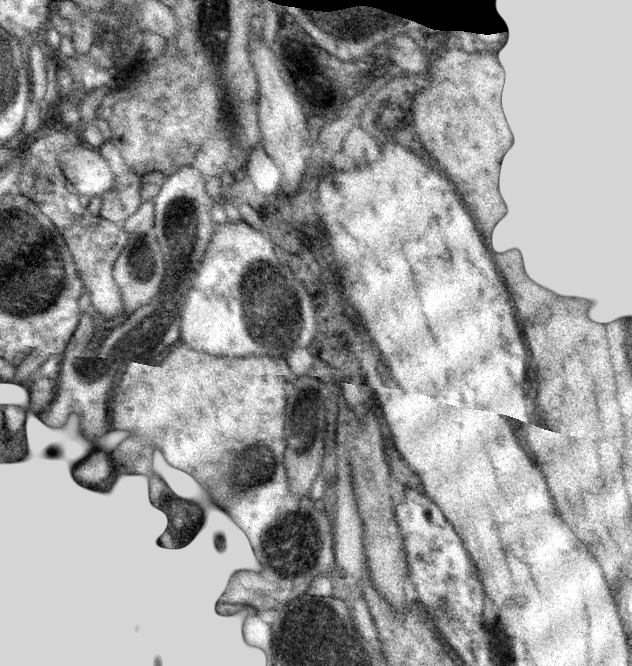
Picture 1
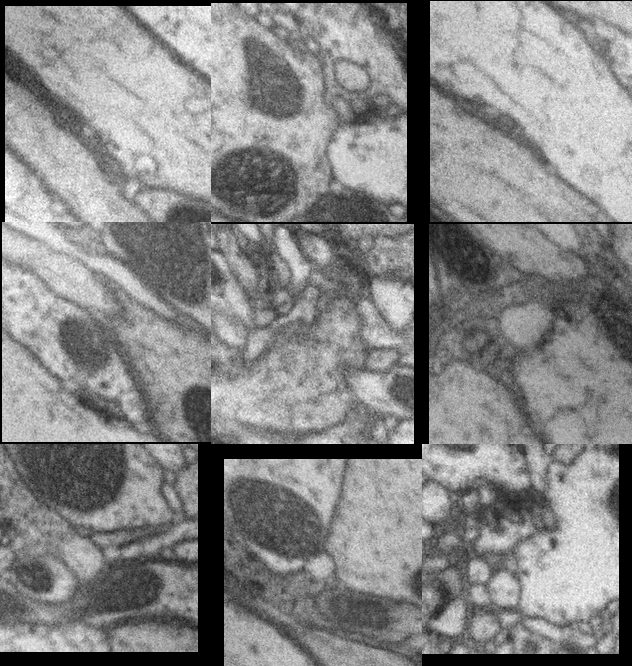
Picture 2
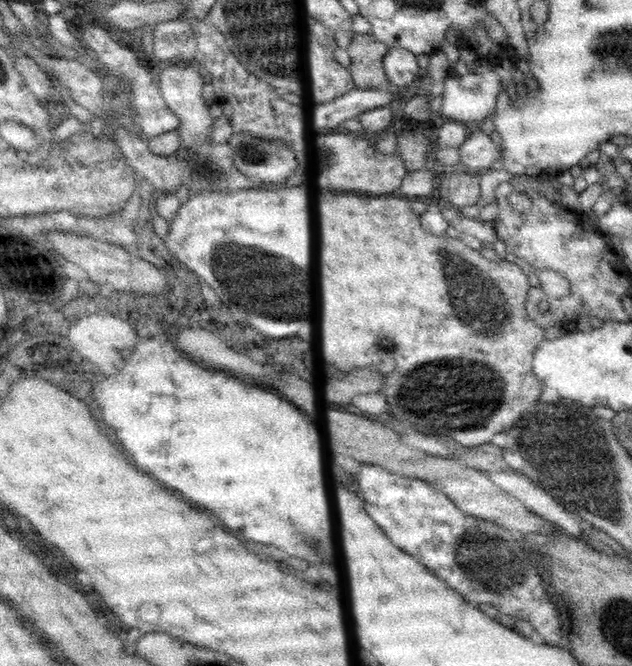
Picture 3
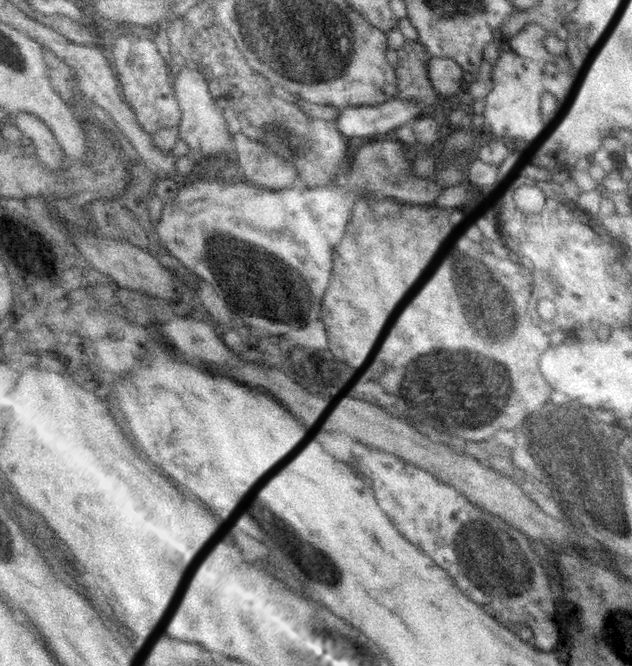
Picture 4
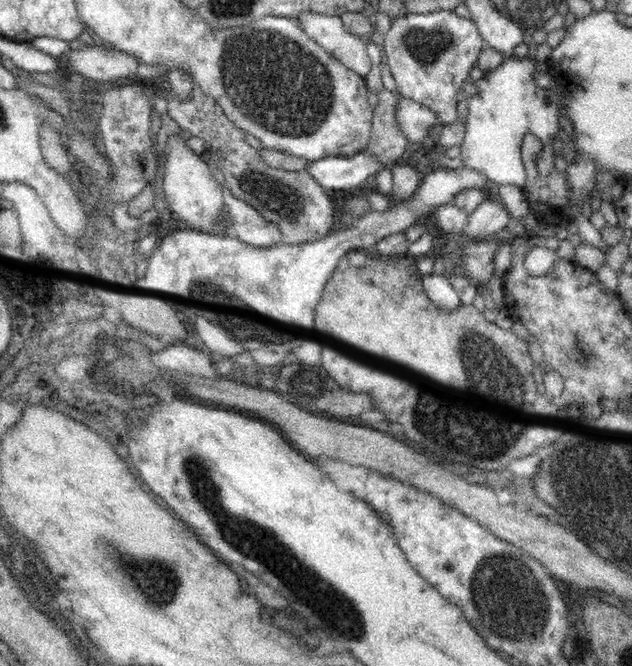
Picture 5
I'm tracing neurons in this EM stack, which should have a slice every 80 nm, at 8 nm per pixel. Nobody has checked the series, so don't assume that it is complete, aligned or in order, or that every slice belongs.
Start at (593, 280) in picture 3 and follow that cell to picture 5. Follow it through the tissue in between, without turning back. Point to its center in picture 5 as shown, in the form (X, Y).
(586, 334)

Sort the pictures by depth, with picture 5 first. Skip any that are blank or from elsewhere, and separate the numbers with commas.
5, 4, 3, 2, 1

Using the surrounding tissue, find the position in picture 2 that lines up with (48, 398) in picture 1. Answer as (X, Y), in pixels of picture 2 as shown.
(191, 555)

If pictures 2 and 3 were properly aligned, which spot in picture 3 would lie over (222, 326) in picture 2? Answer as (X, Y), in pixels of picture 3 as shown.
(3, 118)

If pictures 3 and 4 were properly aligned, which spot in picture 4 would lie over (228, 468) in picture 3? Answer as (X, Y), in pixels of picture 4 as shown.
(225, 469)

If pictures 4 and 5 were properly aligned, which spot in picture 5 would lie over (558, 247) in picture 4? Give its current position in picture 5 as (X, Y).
(563, 309)

